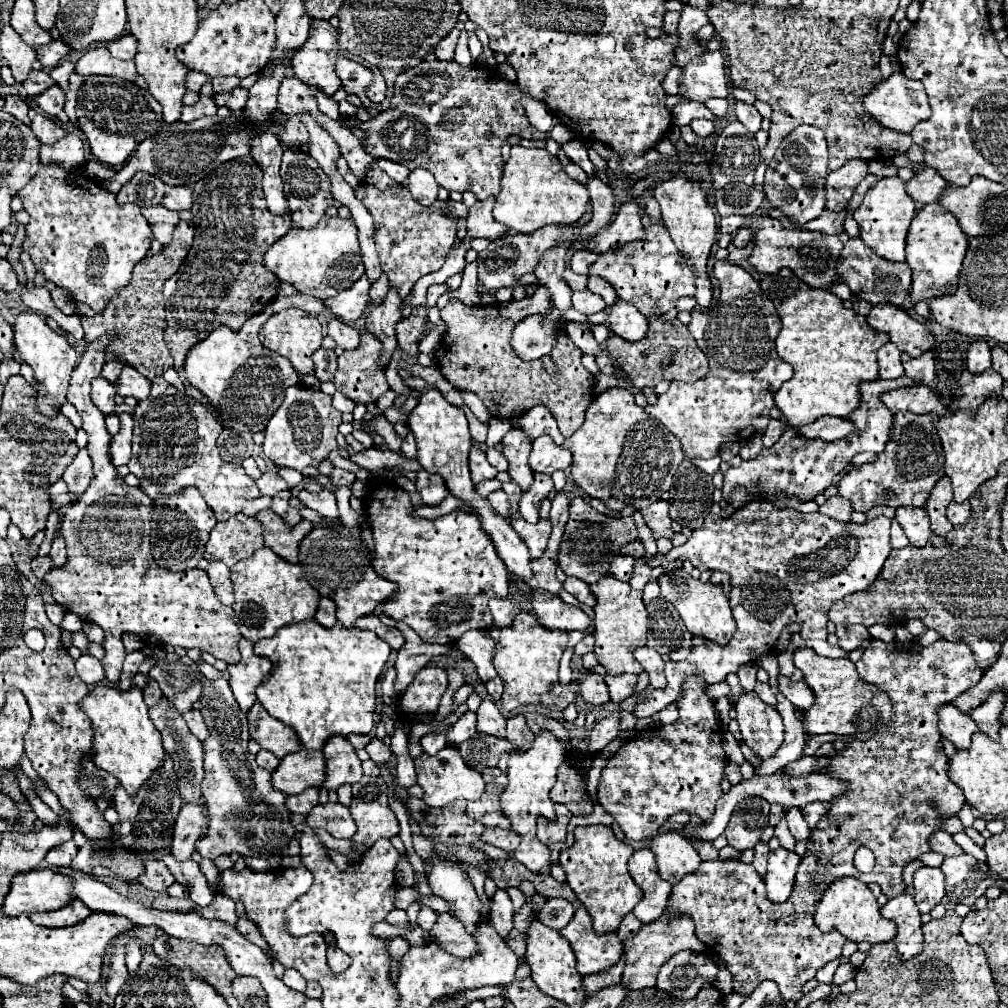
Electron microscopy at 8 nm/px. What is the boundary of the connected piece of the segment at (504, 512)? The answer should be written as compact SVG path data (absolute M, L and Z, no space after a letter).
M500 489L500 491L494 491L494 493L490 493L488 495L488 501L490 501L490 505L494 507L494 511L498 513L498 515L502 515L502 517L508 517L508 497L506 497L506 493Z

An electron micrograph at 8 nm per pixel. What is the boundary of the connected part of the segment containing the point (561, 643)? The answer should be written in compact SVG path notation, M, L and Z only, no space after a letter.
M518 613L512 627L500 631L500 641L494 651L494 667L498 677L504 681L504 693L500 707L514 711L520 705L544 705L550 709L564 711L576 701L576 685L562 685L558 679L558 663L568 647L568 633L550 631L536 623L530 613Z

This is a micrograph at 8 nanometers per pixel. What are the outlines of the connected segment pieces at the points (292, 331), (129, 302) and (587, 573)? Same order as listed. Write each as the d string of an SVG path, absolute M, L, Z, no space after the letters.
M286 309L286 311L280 311L276 315L272 315L260 329L258 333L262 345L270 351L276 351L278 355L290 359L292 367L296 369L296 373L300 377L304 375L312 375L314 373L314 361L312 361L312 353L316 349L320 349L322 345L322 325L320 321L310 315L310 313L304 313L300 309Z
M180 221L176 231L174 231L174 239L170 245L166 245L160 253L156 255L148 255L144 257L136 267L134 267L134 275L132 275L132 283L128 283L124 287L124 291L120 291L106 307L106 311L96 313L94 317L82 317L82 327L86 331L84 341L92 343L94 339L98 339L100 335L108 333L112 335L112 343L106 349L110 357L116 357L120 361L124 361L126 365L136 367L138 373L142 373L146 379L154 379L158 375L162 375L166 369L172 367L172 357L168 353L168 347L162 339L164 335L164 327L166 327L166 319L164 319L164 295L162 295L162 287L164 281L174 275L180 267L180 263L184 261L184 257L190 251L194 239L194 227L192 223Z
M574 497L570 503L570 521L566 525L566 531L560 543L558 563L566 575L578 577L584 583L592 585L602 575L606 575L610 561L618 555L618 547L632 543L636 539L638 539L638 531L632 517L614 519L614 517L602 515L596 509L592 509L584 497Z

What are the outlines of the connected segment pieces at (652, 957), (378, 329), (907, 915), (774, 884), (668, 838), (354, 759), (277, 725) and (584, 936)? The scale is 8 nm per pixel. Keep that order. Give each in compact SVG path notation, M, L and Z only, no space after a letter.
M664 911L662 919L656 919L654 923L648 923L648 925L642 925L640 931L634 935L634 939L632 939L632 943L626 951L626 967L624 967L622 983L626 983L630 989L654 987L656 985L656 975L658 975L662 963L666 963L666 959L670 959L674 953L678 953L682 949L690 949L694 953L704 953L706 951L702 941L696 939L694 921L688 915L678 915L670 921L668 911Z
M390 287L388 295L378 307L372 307L366 315L366 329L382 343L384 351L378 359L378 367L386 367L392 359L392 353L396 349L396 331L394 325L402 319L400 311L400 295Z
M902 893L890 899L882 909L882 917L898 925L894 943L898 945L898 955L902 961L912 959L922 951L922 919L920 911L910 893Z
M778 847L768 853L768 871L764 875L766 897L774 903L784 903L794 887L794 875L798 869L800 857L794 851Z
M676 831L658 833L652 839L650 849L656 857L658 875L672 885L678 883L684 875L696 871L700 865L700 855L692 847L692 843Z
M334 735L324 745L326 783L328 791L336 791L344 783L358 783L362 779L362 761L346 737Z
M254 703L254 707L248 711L248 723L250 737L262 749L274 753L278 759L284 759L288 753L296 753L302 749L292 727L282 725L278 719L270 717L260 703Z
M582 905L576 907L574 917L560 931L560 935L570 941L572 951L578 961L576 969L580 975L598 973L602 969L616 965L624 951L624 945L620 943L616 933L608 933L608 935L600 935L600 937L594 933L590 915L588 915L586 907L582 907Z

